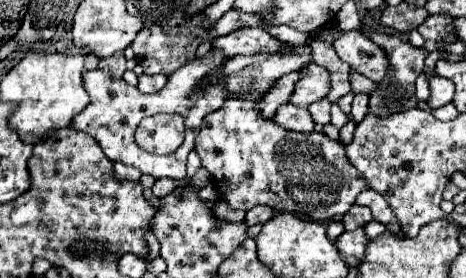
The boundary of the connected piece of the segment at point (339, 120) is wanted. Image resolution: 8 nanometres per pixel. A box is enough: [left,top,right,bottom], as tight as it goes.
[331,102,349,129]

